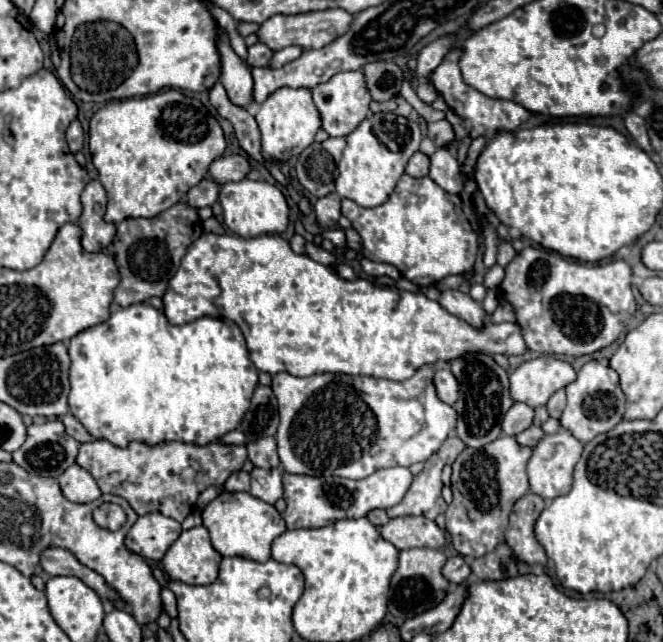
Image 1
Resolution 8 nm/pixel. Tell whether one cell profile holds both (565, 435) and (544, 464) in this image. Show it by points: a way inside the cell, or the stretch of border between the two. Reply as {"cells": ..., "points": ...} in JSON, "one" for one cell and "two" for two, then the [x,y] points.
{"cells":"one","points":[[566,452]]}

